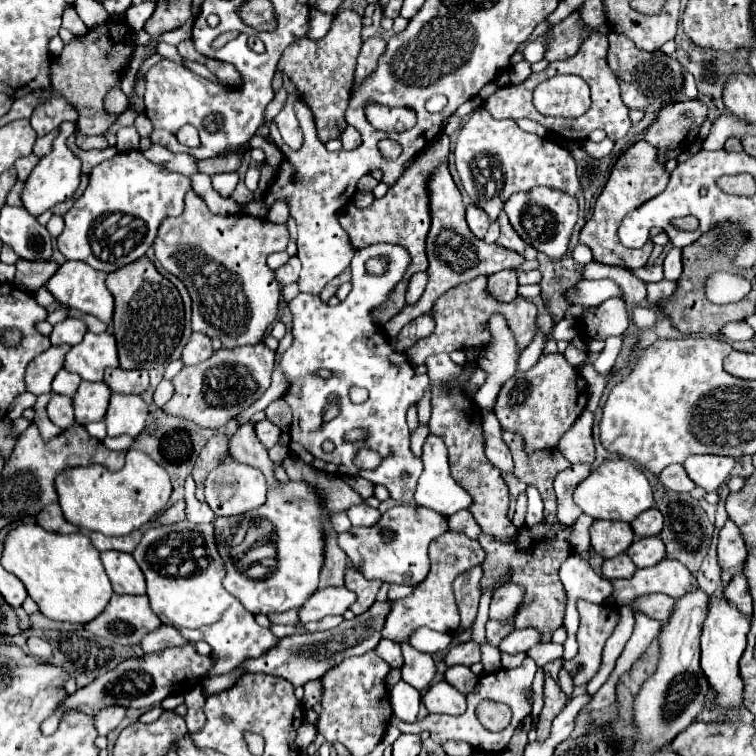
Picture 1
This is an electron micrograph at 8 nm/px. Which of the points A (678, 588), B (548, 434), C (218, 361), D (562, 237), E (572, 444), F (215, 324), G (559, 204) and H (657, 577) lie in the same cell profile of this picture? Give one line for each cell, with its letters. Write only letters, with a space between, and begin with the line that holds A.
A H
B
C
D G
E
F

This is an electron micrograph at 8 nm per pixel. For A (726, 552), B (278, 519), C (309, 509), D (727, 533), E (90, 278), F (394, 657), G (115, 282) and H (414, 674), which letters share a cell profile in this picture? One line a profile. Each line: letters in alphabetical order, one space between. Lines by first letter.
A D
B C
E
F
G
H

